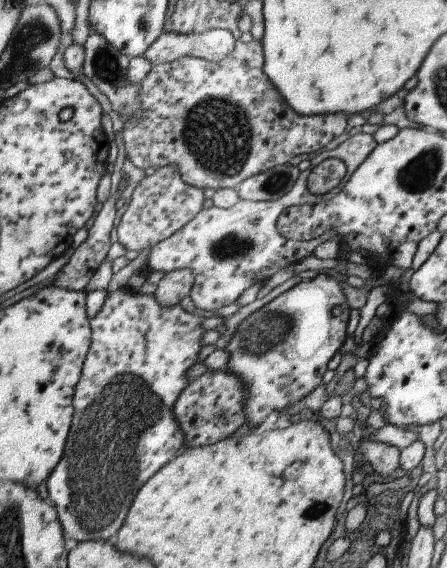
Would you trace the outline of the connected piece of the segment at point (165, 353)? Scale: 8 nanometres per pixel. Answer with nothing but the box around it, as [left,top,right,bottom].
[46,288,206,542]

